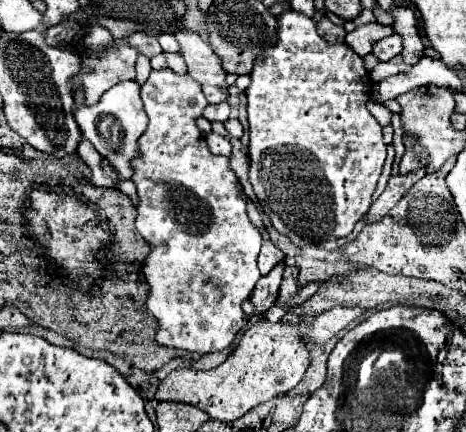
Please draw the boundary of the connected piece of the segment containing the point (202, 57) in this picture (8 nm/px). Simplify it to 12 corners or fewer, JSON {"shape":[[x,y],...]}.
{"shape":[[194,32],[176,40],[210,104],[228,98],[226,70]]}

